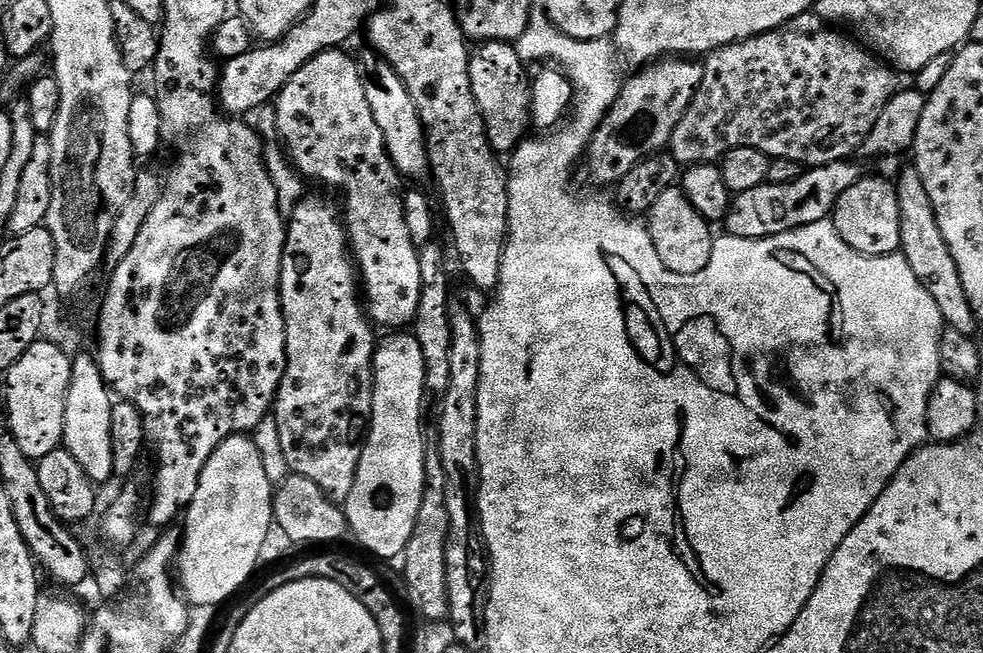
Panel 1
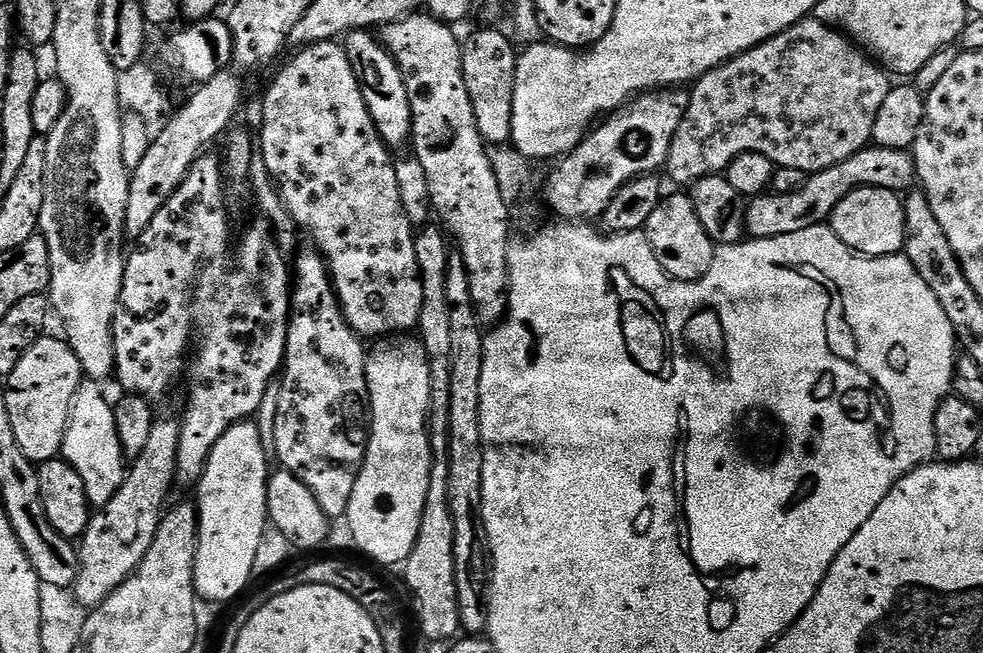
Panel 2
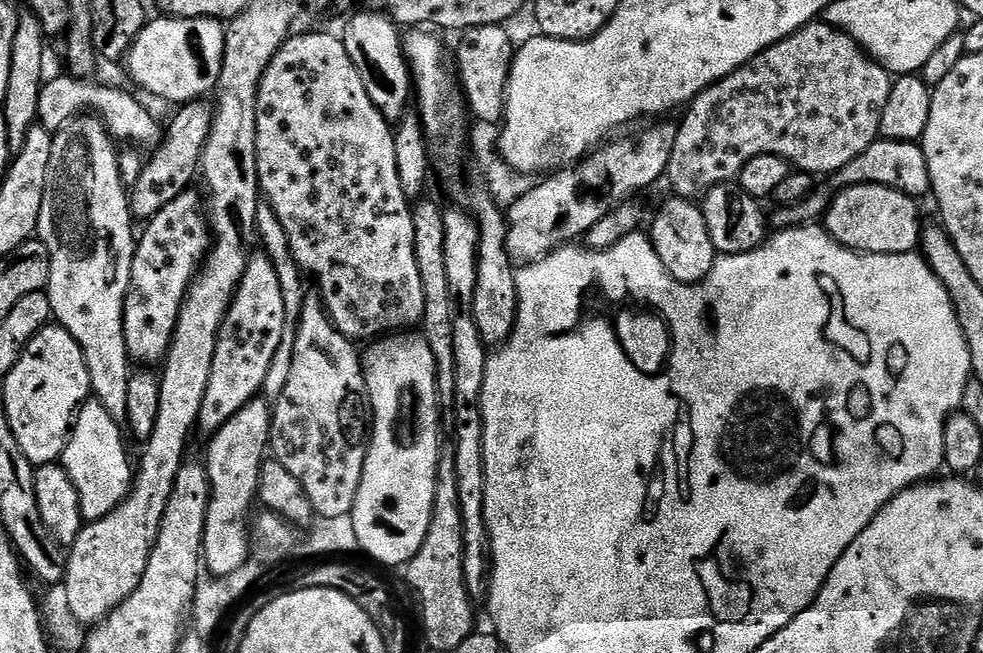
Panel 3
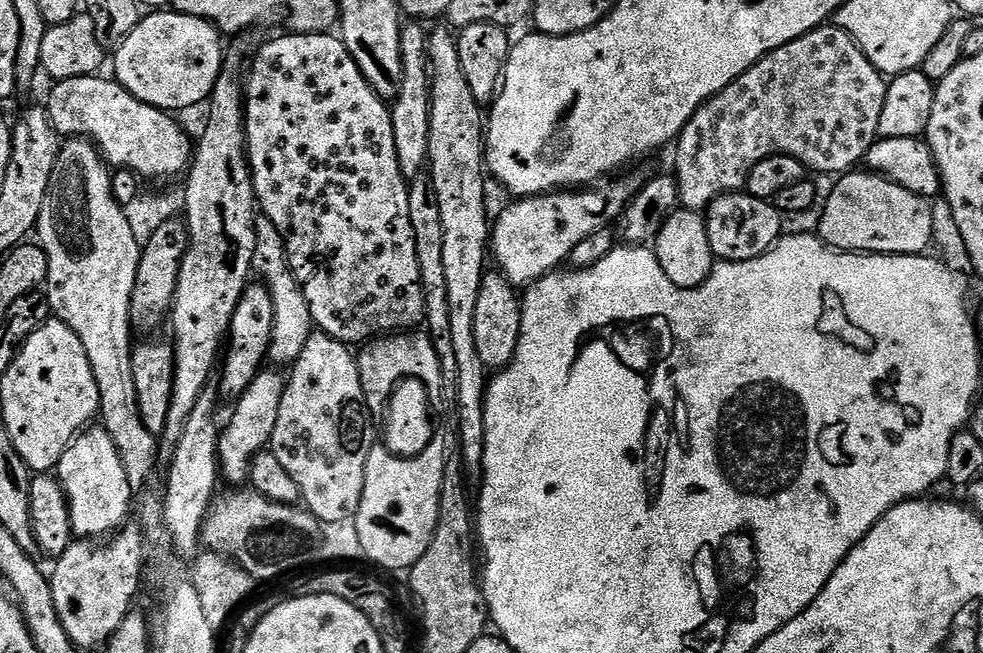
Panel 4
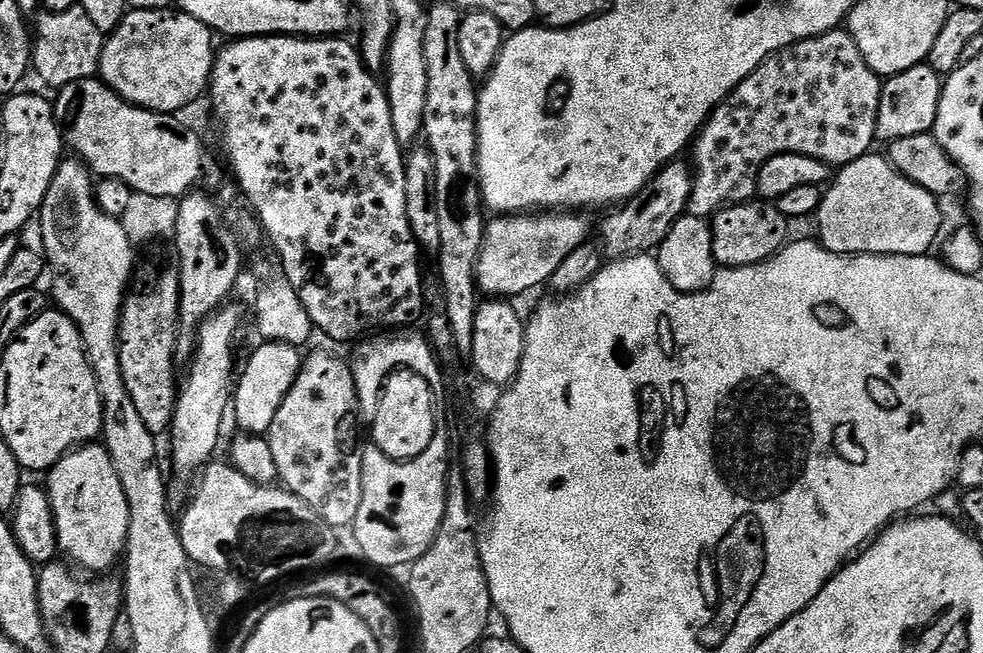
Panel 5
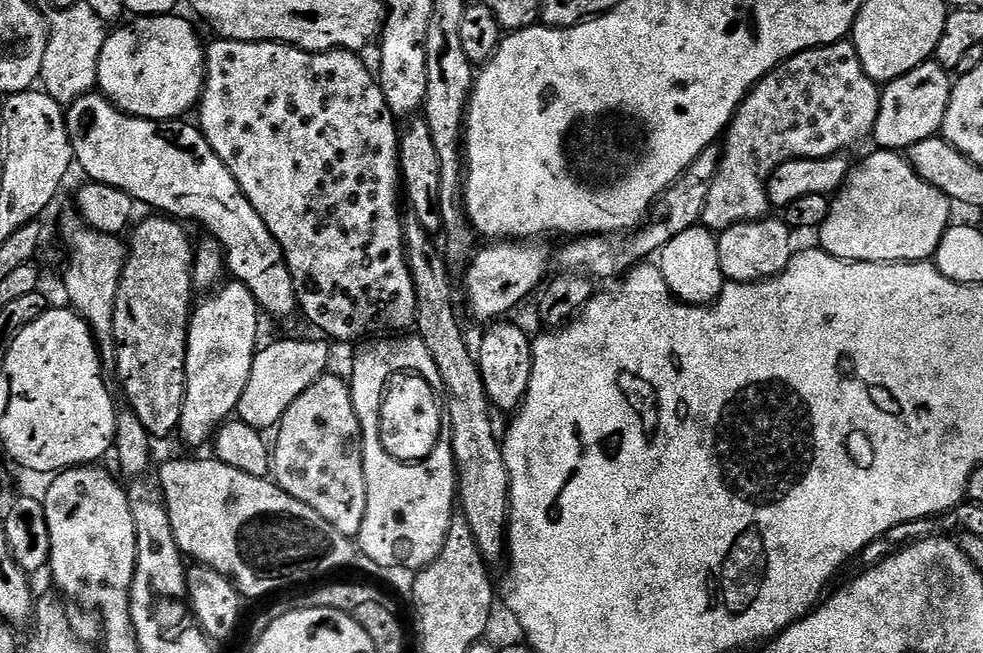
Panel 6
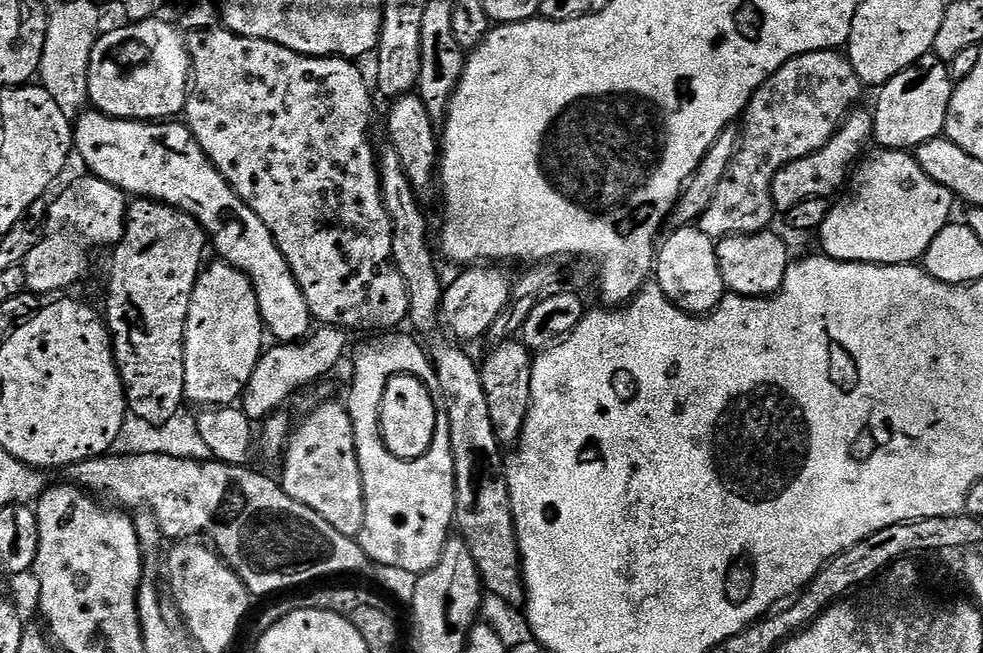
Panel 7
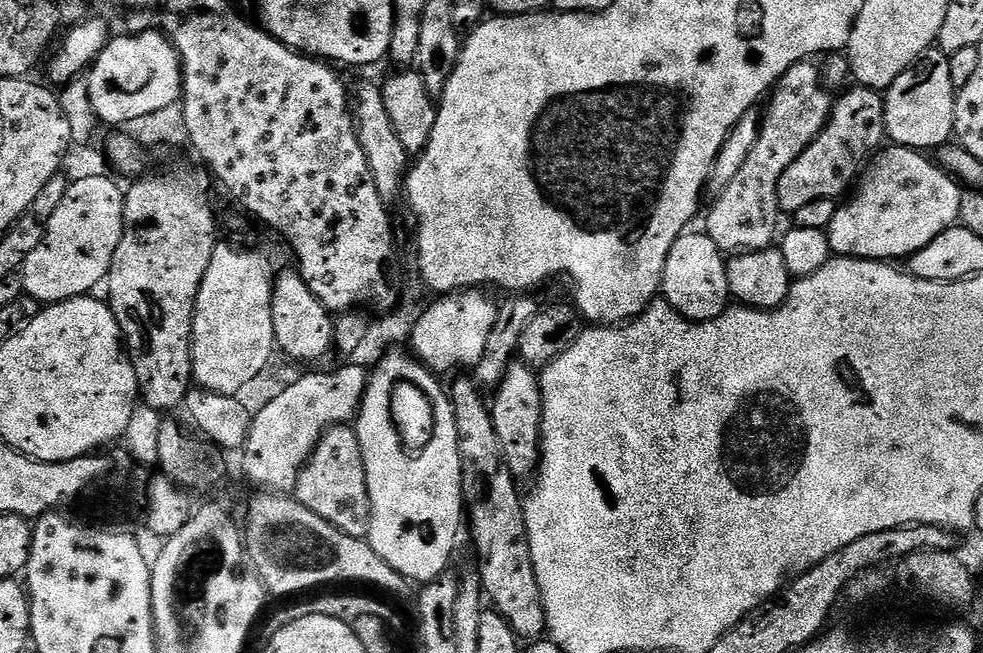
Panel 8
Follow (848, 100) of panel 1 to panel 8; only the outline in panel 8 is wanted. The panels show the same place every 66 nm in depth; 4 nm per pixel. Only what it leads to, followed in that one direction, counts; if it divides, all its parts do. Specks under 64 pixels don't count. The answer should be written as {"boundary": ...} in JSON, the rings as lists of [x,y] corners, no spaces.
{"boundary":[[[805,62],[790,66],[786,74],[777,82],[767,97],[760,121],[758,140],[746,157],[746,162],[738,174],[730,181],[730,186],[718,199],[711,201],[708,212],[708,237],[725,254],[757,252],[773,247],[776,227],[782,213],[778,202],[778,182],[782,174],[822,134],[832,113],[833,93],[828,93],[815,63]]]}

